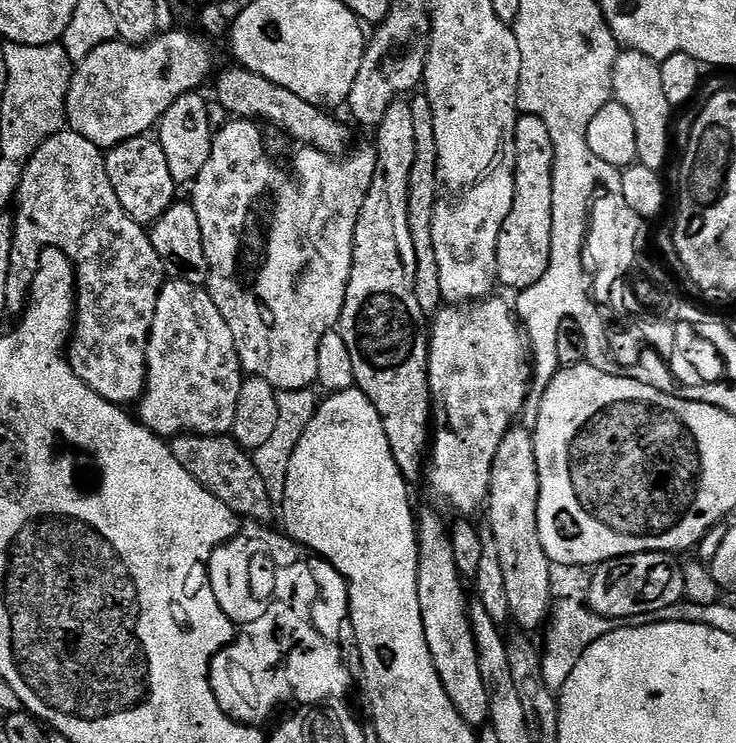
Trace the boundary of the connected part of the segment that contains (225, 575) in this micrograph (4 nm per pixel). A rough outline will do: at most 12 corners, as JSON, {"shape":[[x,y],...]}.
{"shape":[[252,522],[213,550],[208,577],[237,626],[266,614],[275,583],[311,579]]}

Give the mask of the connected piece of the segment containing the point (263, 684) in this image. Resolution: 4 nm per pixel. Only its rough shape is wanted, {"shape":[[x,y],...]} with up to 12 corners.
{"shape":[[252,644],[213,656],[208,680],[221,710],[263,725],[290,696]]}

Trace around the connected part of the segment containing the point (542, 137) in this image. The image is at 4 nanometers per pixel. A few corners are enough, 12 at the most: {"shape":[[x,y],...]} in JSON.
{"shape":[[546,122],[514,130],[514,206],[496,279],[534,286],[550,266],[554,142]]}

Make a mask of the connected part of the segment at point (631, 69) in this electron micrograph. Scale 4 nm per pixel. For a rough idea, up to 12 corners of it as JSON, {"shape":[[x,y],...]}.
{"shape":[[624,50],[611,95],[630,114],[636,159],[668,160],[668,111],[657,61]]}

